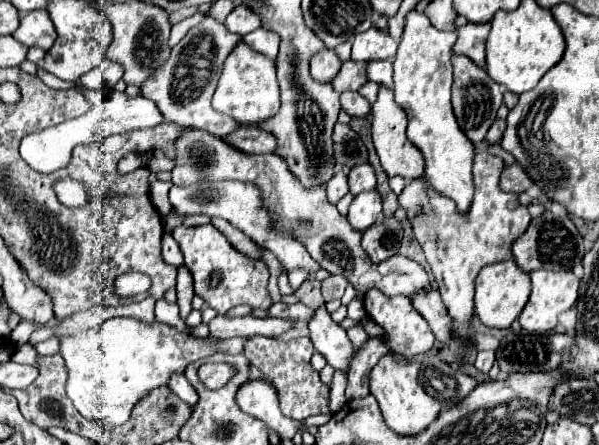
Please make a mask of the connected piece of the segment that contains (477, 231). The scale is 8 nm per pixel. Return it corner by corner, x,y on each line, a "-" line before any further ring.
477,152
473,158
475,196
467,214
461,214
451,198
433,190
425,176
411,180
397,196
399,208
407,212
415,240
421,244
439,284
439,292
443,294
443,302
455,320
455,334
465,344
473,344
469,318
473,314
473,288
477,272
491,262
509,260
513,240
517,240
531,222
529,210
527,206
519,204
517,194
509,194
499,188
503,168
505,164
501,158
495,158
487,152

